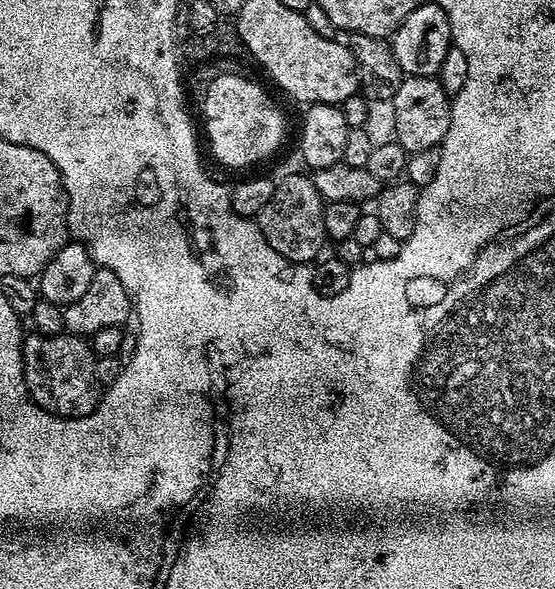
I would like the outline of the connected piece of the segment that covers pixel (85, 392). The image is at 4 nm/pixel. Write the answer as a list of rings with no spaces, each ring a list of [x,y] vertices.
[[[37,331],[31,334],[31,337],[27,336],[22,343],[22,370],[26,372],[26,390],[30,392],[31,399],[59,419],[87,417],[94,412],[98,402],[102,400],[104,389],[97,381],[95,355],[89,340],[65,331],[51,337],[45,337]]]

